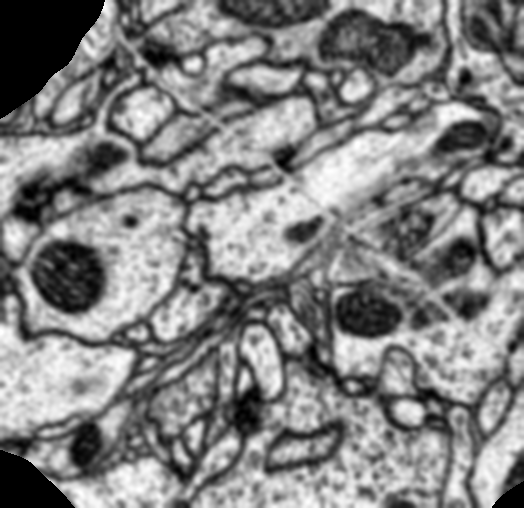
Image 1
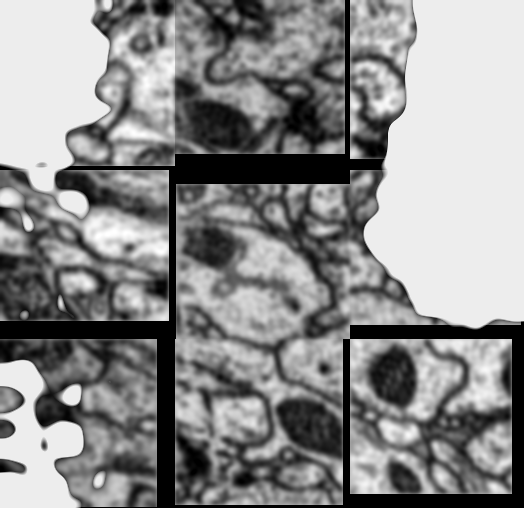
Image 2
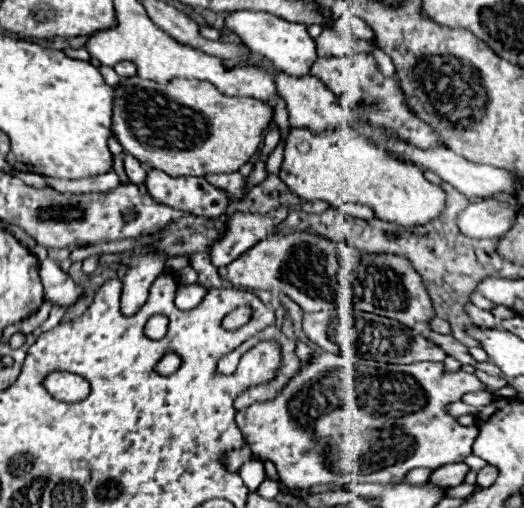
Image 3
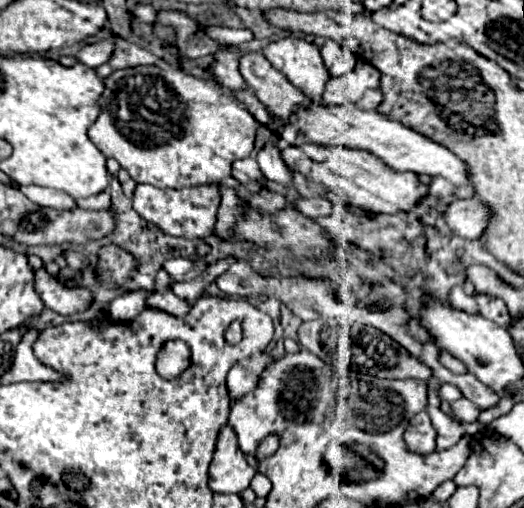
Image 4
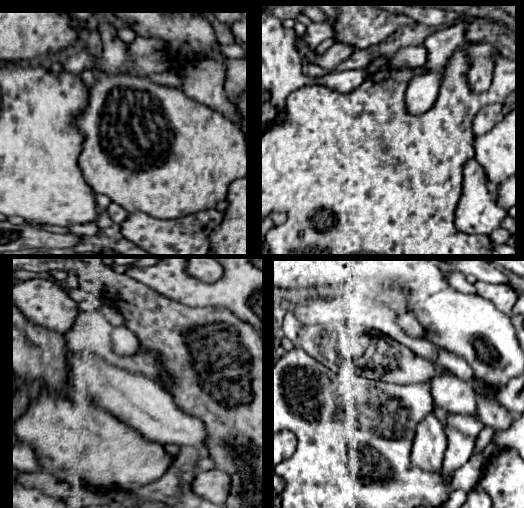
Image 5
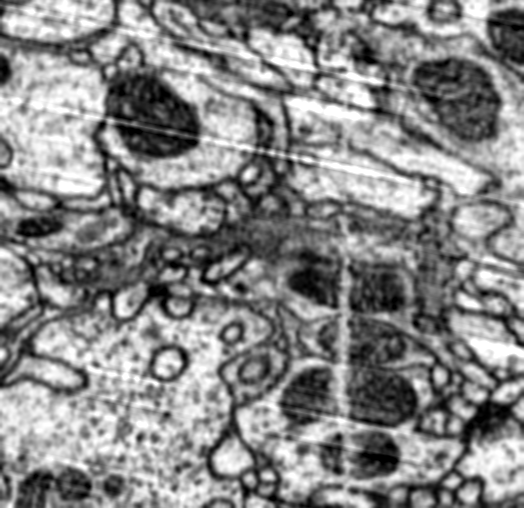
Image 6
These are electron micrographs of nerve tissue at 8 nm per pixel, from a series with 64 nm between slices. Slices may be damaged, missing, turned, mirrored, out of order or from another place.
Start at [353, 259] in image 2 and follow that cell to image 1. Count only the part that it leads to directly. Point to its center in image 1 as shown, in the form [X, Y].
[192, 303]

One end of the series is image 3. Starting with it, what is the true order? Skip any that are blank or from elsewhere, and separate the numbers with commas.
3, 6, 4, 5, 1, 2

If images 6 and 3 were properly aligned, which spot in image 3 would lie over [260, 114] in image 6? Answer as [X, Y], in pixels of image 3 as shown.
[264, 110]

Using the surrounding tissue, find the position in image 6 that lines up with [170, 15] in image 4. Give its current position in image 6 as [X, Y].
[166, 11]

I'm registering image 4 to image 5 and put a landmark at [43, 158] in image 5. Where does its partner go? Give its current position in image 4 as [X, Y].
[53, 128]

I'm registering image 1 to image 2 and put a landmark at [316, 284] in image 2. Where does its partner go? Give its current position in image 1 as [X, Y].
[217, 281]

